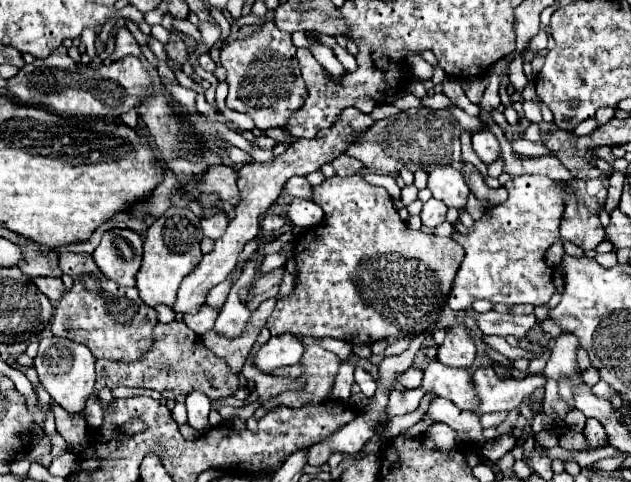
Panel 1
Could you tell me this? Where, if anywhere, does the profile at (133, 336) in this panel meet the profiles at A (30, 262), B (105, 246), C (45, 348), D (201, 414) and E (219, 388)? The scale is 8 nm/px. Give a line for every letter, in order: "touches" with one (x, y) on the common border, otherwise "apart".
A: touches (59, 264)
B: touches (108, 277)
C: touches (74, 341)
D: apart
E: touches (125, 361)

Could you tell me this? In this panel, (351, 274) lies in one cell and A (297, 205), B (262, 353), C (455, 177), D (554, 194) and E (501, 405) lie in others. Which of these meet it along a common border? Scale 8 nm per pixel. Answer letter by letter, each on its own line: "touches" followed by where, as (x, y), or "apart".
A: touches (322, 211)
B: touches (285, 333)
C: apart
D: touches (458, 268)
E: apart

